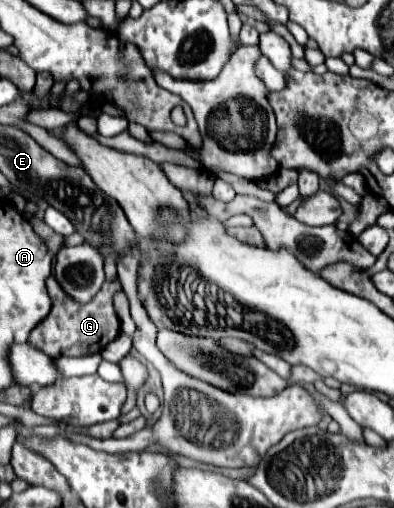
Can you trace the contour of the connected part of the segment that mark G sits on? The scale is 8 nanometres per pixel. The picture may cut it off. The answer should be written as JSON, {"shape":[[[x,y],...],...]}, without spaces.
{"shape":[[[47,277],[45,281],[49,297],[51,297],[51,313],[31,331],[27,343],[45,355],[57,359],[57,357],[81,357],[81,355],[93,355],[101,353],[107,343],[111,343],[119,335],[119,317],[113,309],[113,295],[121,289],[121,283],[105,281],[101,291],[95,295],[91,303],[73,303],[67,299],[67,295],[61,291],[59,283],[53,277]]]}

